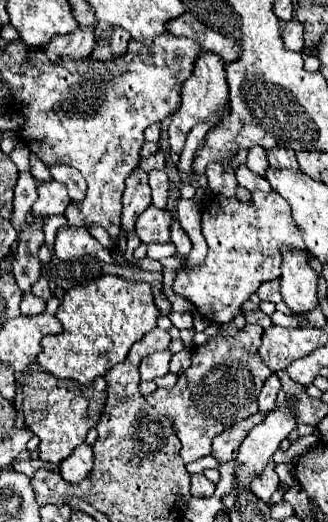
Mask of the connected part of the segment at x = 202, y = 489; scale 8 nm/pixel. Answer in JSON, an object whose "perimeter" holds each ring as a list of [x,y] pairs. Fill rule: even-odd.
{"perimeter":[[[191,475],[191,495],[199,499],[213,497],[215,485],[205,475]]]}

